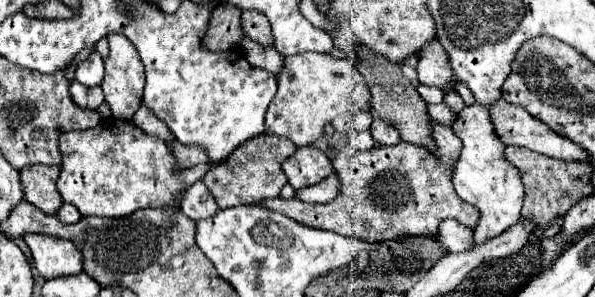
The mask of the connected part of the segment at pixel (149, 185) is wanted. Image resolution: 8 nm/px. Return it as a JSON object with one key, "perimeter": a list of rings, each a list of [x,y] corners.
{"perimeter":[[[106,118],[96,128],[90,130],[62,134],[60,152],[62,152],[62,170],[58,178],[58,190],[62,194],[62,200],[76,206],[82,216],[100,216],[100,218],[122,218],[144,208],[162,208],[174,214],[180,208],[182,192],[188,190],[194,182],[202,180],[206,168],[216,166],[206,162],[194,168],[178,168],[176,156],[172,156],[170,148],[160,138],[154,138],[142,132],[132,122],[118,118]]]}

